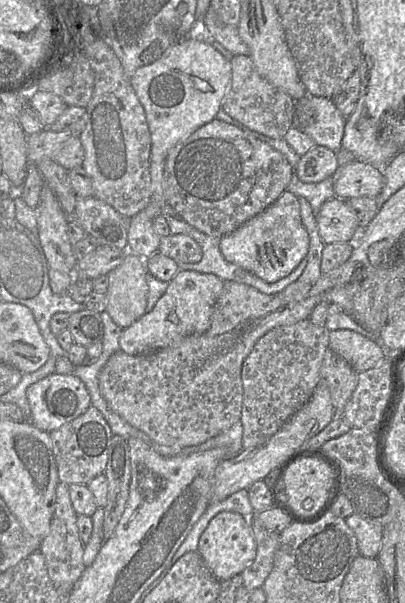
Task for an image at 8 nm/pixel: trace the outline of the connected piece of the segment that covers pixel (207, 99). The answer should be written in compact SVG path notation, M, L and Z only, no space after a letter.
M188 36L171 45L153 63L137 68L130 78L132 88L144 108L151 135L150 177L152 195L150 203L143 209L150 218L154 219L161 215L163 206L167 204L163 192L163 174L165 161L170 150L199 127L216 119L230 87L231 79L231 63L214 48L213 42Z

